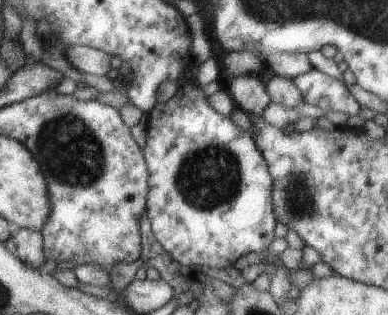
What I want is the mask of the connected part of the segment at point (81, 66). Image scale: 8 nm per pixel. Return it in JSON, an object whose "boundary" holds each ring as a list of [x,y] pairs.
{"boundary":[[[69,46],[66,57],[71,66],[81,73],[106,76],[111,70],[111,57],[99,49],[88,46]]]}

